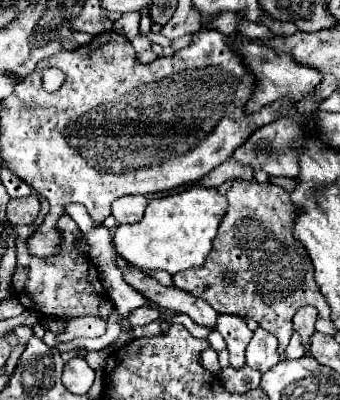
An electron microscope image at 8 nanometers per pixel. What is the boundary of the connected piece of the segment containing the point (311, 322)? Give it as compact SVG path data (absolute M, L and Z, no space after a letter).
M303 306L301 310L297 310L293 318L293 328L299 332L305 346L309 344L309 338L315 332L315 320L317 320L317 310L313 306Z

